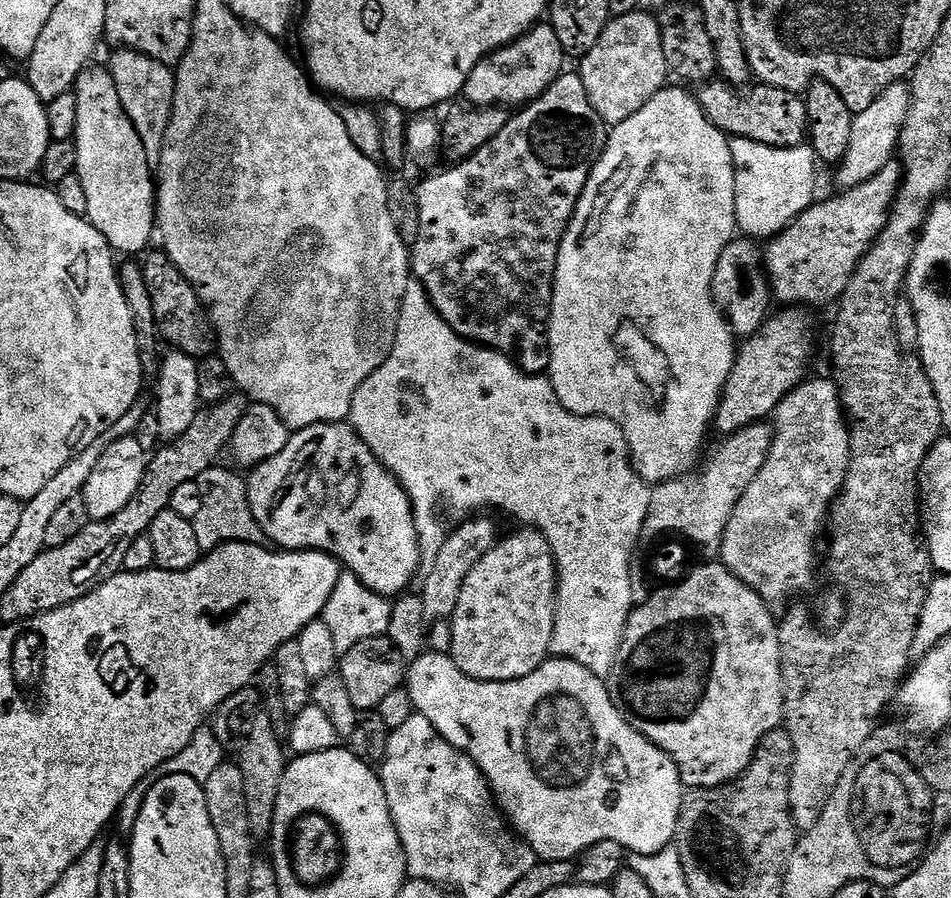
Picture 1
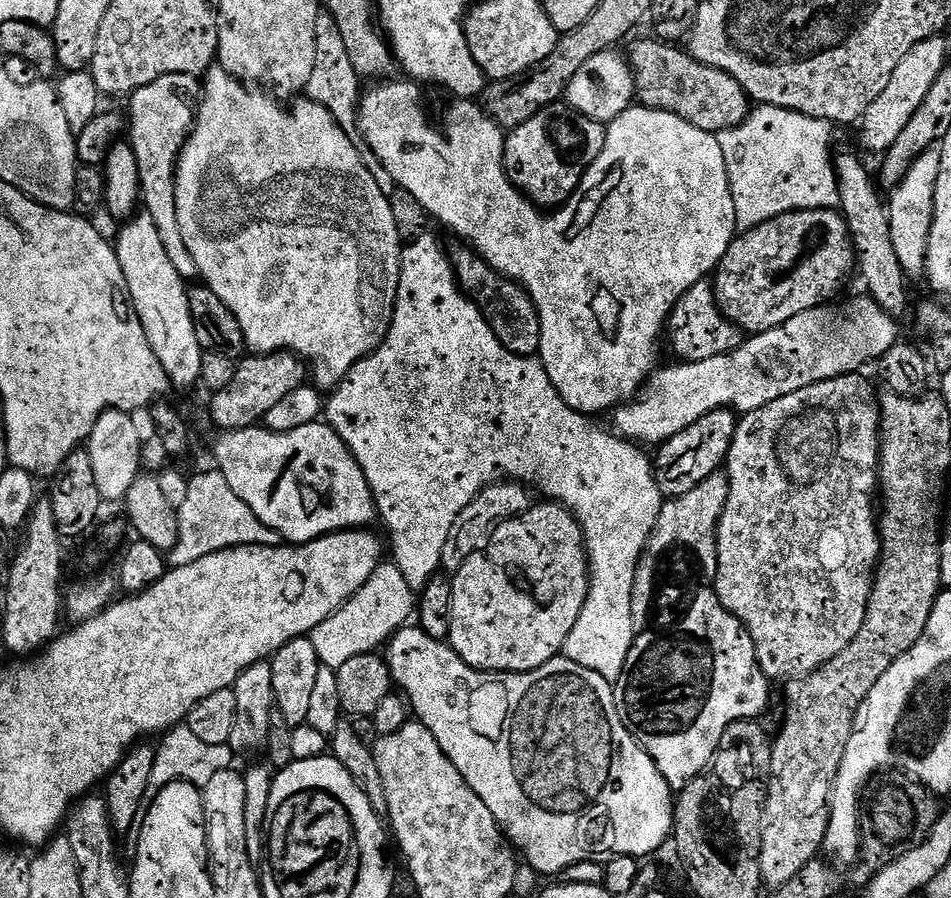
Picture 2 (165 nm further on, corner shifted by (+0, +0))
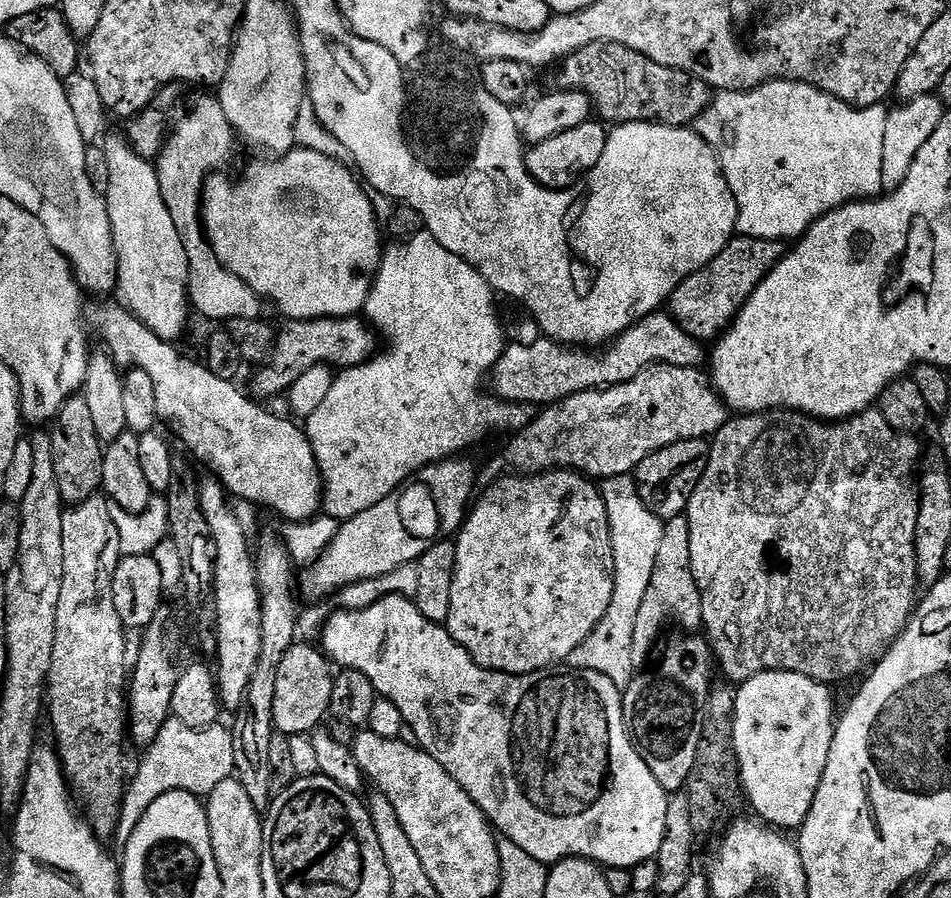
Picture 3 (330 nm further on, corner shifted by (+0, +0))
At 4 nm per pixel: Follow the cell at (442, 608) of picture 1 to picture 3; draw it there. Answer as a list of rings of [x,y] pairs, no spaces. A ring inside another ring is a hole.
[[[652,364],[648,368],[642,370],[642,374],[638,374],[634,378],[630,378],[630,382],[622,382],[618,386],[610,386],[609,388],[593,388],[590,392],[579,392],[570,398],[560,400],[556,404],[549,404],[543,409],[544,412],[540,417],[529,419],[525,428],[519,429],[518,434],[511,437],[512,440],[488,465],[478,472],[478,484],[481,489],[489,488],[491,484],[502,479],[504,476],[512,474],[539,474],[542,472],[551,472],[553,470],[571,470],[579,472],[596,482],[603,482],[614,478],[615,476],[627,476],[635,473],[636,468],[650,454],[655,451],[662,450],[663,447],[670,447],[674,442],[682,442],[683,440],[702,440],[715,436],[719,428],[724,425],[730,418],[730,409],[723,400],[720,399],[720,393],[712,386],[712,381],[707,375],[703,376],[700,368],[683,368],[682,366],[670,366],[669,364]]]

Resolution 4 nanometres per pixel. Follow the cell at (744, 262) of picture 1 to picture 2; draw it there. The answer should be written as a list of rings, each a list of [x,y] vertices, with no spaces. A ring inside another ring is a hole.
[[[705,278],[698,281],[674,307],[668,316],[666,325],[666,340],[672,343],[672,348],[677,352],[679,359],[684,362],[718,358],[738,350],[745,342],[746,334],[736,324],[732,324],[720,313],[716,304],[716,293],[711,279]]]

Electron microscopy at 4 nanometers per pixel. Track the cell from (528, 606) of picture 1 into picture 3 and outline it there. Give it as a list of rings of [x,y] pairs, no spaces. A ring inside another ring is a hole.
[[[553,470],[551,472],[542,472],[539,474],[509,474],[502,479],[491,484],[489,488],[483,489],[479,493],[478,499],[471,505],[470,511],[464,518],[464,523],[460,526],[460,531],[455,537],[457,562],[454,566],[454,586],[450,590],[450,614],[448,615],[447,630],[454,638],[454,642],[458,642],[458,646],[462,646],[470,654],[470,658],[474,658],[476,664],[481,664],[484,668],[489,668],[492,672],[505,672],[511,676],[525,676],[531,672],[543,672],[551,669],[553,666],[560,666],[567,661],[570,654],[574,654],[574,650],[578,650],[578,646],[582,646],[582,642],[586,642],[586,638],[590,638],[590,634],[598,626],[598,622],[602,622],[602,614],[606,614],[606,609],[610,607],[610,602],[614,598],[614,550],[612,549],[612,531],[610,530],[610,518],[606,514],[606,502],[602,498],[599,487],[589,477],[571,470]]]

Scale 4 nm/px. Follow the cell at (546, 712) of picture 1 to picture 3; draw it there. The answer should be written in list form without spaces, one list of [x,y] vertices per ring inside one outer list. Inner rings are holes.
[[[386,596],[374,602],[373,605],[366,606],[365,609],[354,609],[352,611],[333,611],[333,616],[327,617],[322,628],[322,651],[333,665],[341,669],[353,668],[366,678],[374,686],[377,697],[394,702],[398,710],[402,710],[402,718],[405,725],[413,732],[415,743],[423,748],[425,752],[435,758],[437,762],[445,768],[474,798],[474,802],[484,815],[488,817],[488,823],[503,839],[514,842],[530,858],[542,862],[545,866],[555,866],[562,860],[579,858],[591,860],[593,864],[599,864],[607,868],[632,869],[647,860],[655,860],[658,854],[658,846],[662,846],[662,834],[666,834],[666,810],[669,800],[669,793],[654,778],[650,766],[642,762],[638,754],[636,745],[632,742],[632,737],[628,734],[628,727],[624,724],[624,698],[622,689],[614,686],[606,674],[598,674],[594,670],[582,670],[581,668],[561,667],[559,670],[549,674],[547,671],[531,672],[525,676],[511,676],[505,672],[492,672],[489,668],[484,668],[481,664],[476,664],[474,658],[458,642],[454,642],[452,635],[448,633],[447,627],[442,624],[435,624],[426,618],[418,610],[418,606],[407,596]]]

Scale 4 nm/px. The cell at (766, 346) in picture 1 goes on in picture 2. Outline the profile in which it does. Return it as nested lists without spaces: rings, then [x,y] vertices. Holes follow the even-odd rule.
[[[719,408],[706,414],[706,418],[698,418],[694,426],[674,434],[674,438],[659,445],[658,454],[654,456],[653,472],[660,492],[666,498],[690,494],[694,486],[706,482],[706,478],[721,471],[722,465],[727,461],[730,446],[734,442],[737,423],[737,413],[731,408]]]

